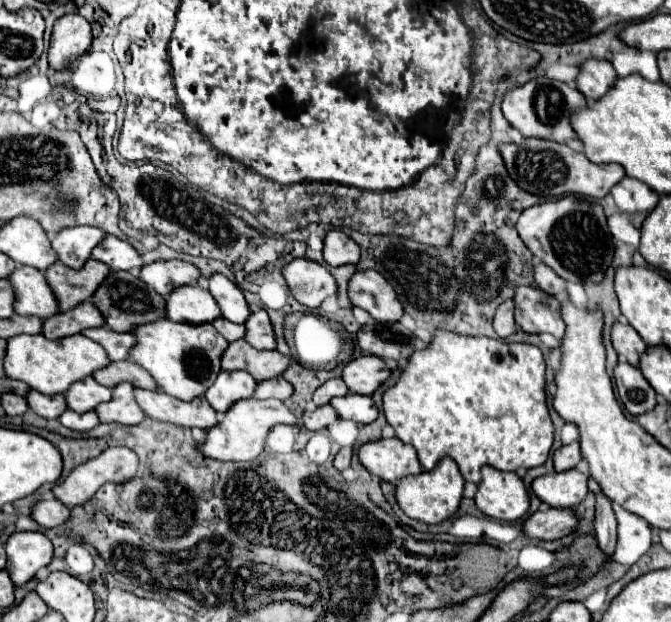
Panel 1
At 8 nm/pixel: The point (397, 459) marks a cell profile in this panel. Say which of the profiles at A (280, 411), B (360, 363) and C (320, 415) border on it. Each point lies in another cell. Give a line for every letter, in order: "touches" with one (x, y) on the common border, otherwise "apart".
A: apart
B: apart
C: apart

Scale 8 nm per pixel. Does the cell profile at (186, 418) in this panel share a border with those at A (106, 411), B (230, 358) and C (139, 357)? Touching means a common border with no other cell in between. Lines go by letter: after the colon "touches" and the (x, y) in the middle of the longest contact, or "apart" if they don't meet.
A: touches (136, 401)
B: apart
C: touches (177, 397)

